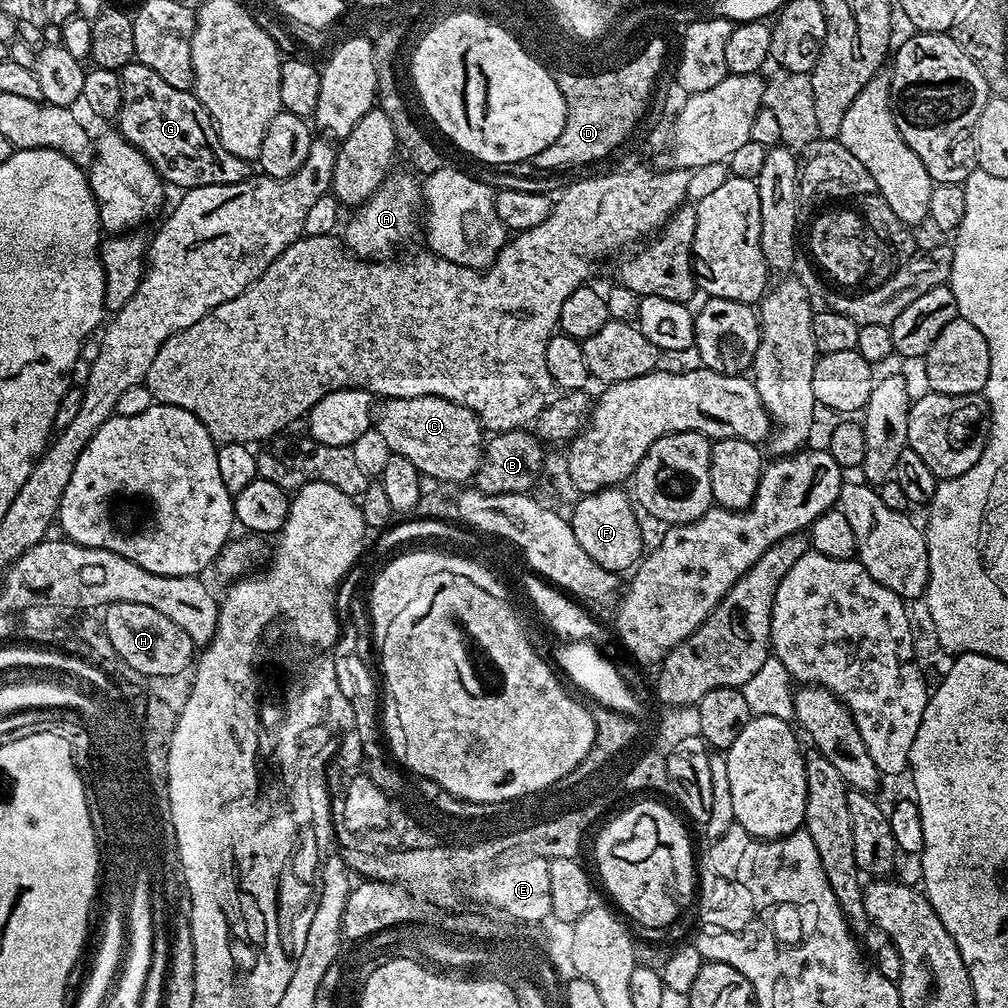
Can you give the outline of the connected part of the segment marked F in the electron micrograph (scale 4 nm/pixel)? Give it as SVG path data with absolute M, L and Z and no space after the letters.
M601 490L581 495L580 501L572 508L570 523L574 530L574 538L578 538L582 550L590 554L590 558L594 558L598 566L617 574L624 574L624 571L627 573L641 559L645 551L644 536L640 533L640 520L636 517L637 509L633 501L629 497L628 501L624 496L611 496L612 494L611 491Z

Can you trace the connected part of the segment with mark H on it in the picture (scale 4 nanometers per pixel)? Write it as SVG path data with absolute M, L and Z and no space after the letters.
M118 602L103 609L102 621L114 649L129 668L141 672L145 677L176 676L193 667L194 645L190 634L186 634L182 626L170 622L166 614L158 614L158 610L142 606L138 602Z

